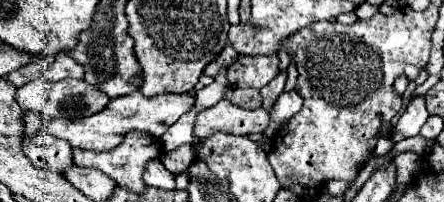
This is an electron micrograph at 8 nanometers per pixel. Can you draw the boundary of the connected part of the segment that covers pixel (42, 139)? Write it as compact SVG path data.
M45 124L37 130L37 136L23 140L23 152L39 168L55 168L57 172L63 172L63 168L73 166L69 142L47 134Z

